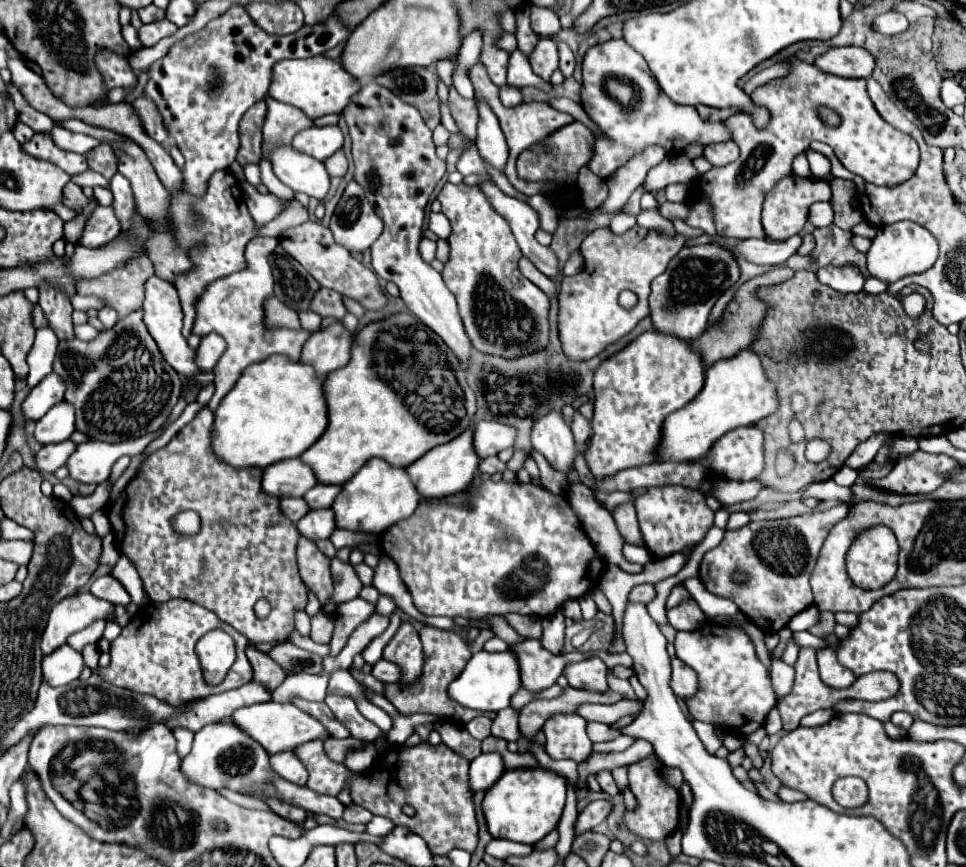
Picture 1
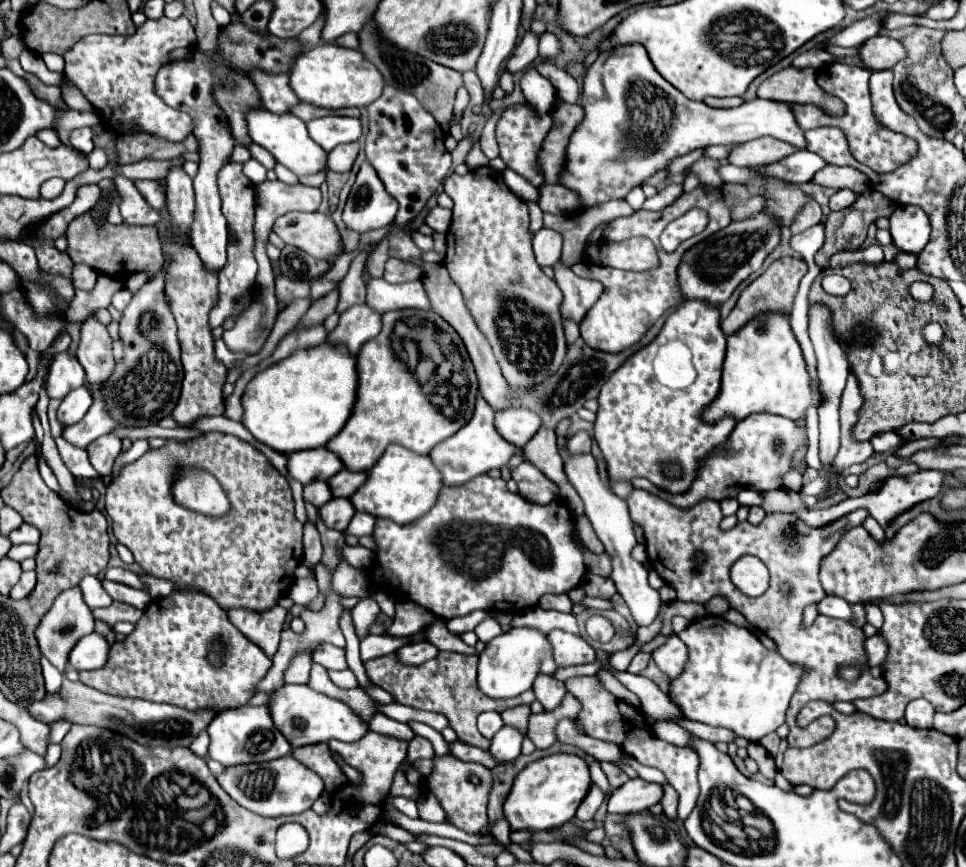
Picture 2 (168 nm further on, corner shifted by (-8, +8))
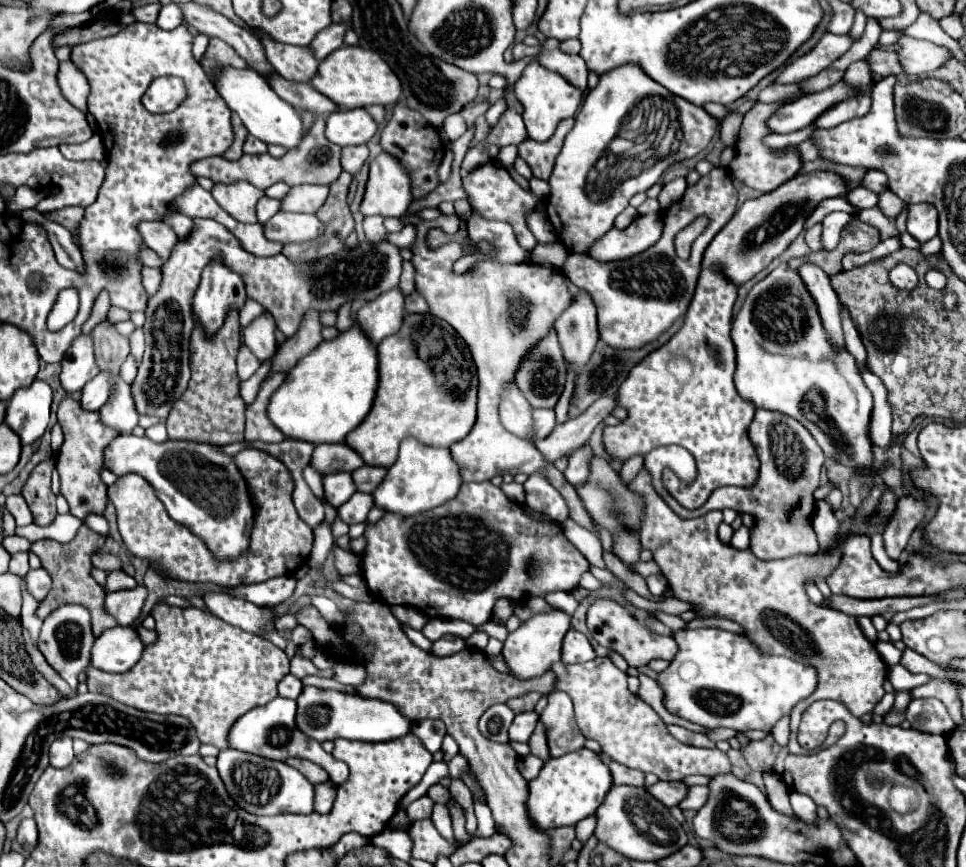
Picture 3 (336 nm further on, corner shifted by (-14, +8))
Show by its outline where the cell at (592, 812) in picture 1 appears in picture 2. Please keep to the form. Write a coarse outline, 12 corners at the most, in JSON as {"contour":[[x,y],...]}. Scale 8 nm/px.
{"contour":[[629,779],[607,801],[609,813],[637,813],[663,795],[661,785]]}

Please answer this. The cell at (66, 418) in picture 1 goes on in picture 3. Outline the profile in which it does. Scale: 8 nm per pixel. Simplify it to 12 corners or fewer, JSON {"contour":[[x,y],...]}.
{"contour":[[103,371],[83,387],[83,409],[99,411],[109,399],[113,375]]}

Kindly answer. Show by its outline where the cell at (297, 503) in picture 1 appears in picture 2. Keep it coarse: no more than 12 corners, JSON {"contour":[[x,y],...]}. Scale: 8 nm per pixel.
{"contour":[[313,481],[303,487],[303,499],[321,507],[331,499],[325,481]]}

